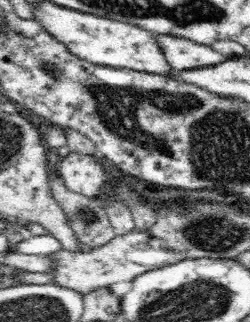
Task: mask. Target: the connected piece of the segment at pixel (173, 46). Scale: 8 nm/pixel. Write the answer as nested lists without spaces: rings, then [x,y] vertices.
[[[152,35],[156,38],[158,48],[162,50],[164,58],[168,60],[171,69],[184,71],[196,67],[210,67],[228,60],[228,57],[214,51],[212,46],[194,43],[190,39],[172,35]]]

